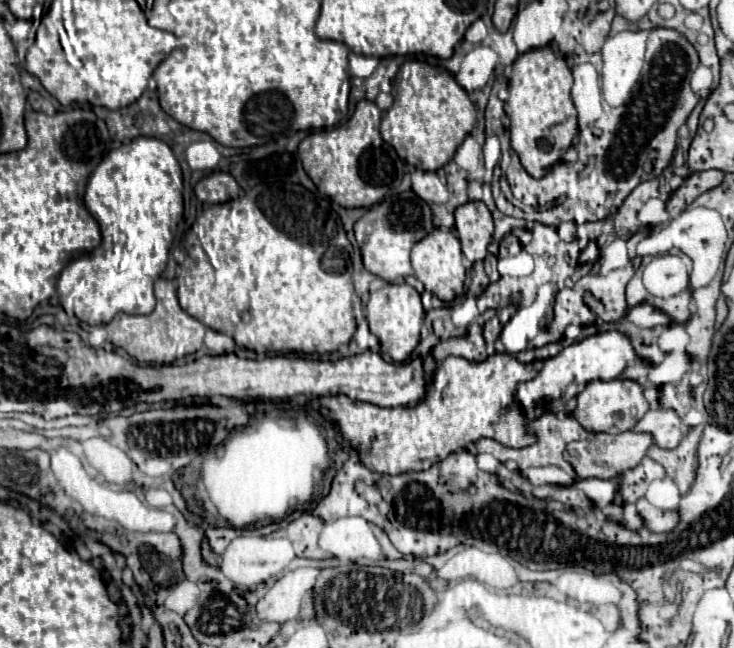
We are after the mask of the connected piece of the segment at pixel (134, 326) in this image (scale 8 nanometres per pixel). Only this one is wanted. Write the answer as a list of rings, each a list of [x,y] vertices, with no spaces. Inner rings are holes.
[[[160,277],[154,283],[156,297],[156,309],[150,315],[126,315],[118,313],[108,325],[108,341],[114,347],[124,349],[130,357],[134,357],[140,363],[174,363],[176,359],[182,359],[190,353],[196,353],[204,343],[206,327],[190,317],[178,303],[176,285],[173,281]]]

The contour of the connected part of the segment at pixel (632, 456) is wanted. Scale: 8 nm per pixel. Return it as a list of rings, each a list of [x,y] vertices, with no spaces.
[[[626,431],[626,433],[618,433],[618,435],[594,433],[584,441],[568,443],[568,447],[564,449],[564,459],[572,465],[578,479],[590,479],[590,477],[614,479],[614,477],[622,475],[624,471],[638,467],[650,445],[652,445],[652,437],[648,433],[634,433],[634,431]]]

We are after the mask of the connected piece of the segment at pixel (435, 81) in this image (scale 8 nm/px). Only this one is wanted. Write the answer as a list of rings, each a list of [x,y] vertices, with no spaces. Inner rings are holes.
[[[406,61],[398,71],[394,105],[382,117],[380,135],[406,163],[422,171],[438,171],[454,157],[474,123],[474,105],[452,73],[426,61]]]

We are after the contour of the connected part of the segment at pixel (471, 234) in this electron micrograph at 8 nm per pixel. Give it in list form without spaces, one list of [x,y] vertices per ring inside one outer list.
[[[466,203],[456,209],[456,233],[468,261],[482,261],[492,241],[494,223],[484,203]]]

